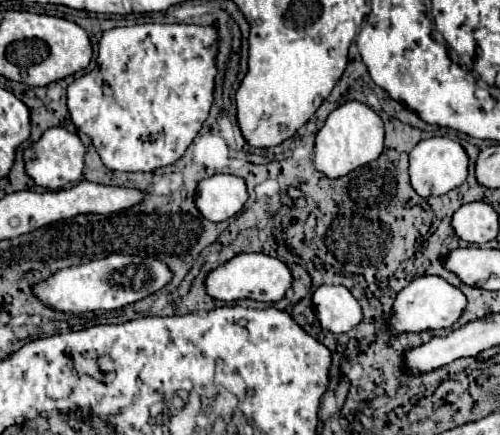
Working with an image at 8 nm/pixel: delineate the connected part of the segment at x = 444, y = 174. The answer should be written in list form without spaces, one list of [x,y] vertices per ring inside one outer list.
[[[436,136],[436,138],[422,140],[410,152],[410,180],[412,180],[414,190],[424,198],[446,194],[462,186],[466,178],[468,178],[468,154],[458,142],[450,138]]]

